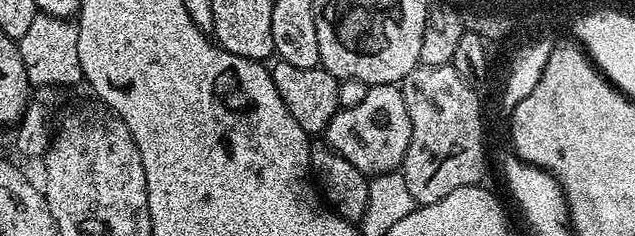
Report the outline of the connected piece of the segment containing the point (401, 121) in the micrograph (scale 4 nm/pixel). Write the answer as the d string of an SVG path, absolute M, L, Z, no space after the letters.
M374 84L367 90L366 96L364 96L359 102L355 102L355 106L350 108L341 108L331 118L331 122L325 127L323 133L323 140L326 145L332 148L334 151L342 155L343 158L347 159L348 162L358 168L361 172L369 178L374 176L383 175L385 173L396 173L401 167L401 163L405 160L407 154L407 146L411 146L411 114L407 114L407 102L403 102L403 94L401 93L400 87L395 84Z

